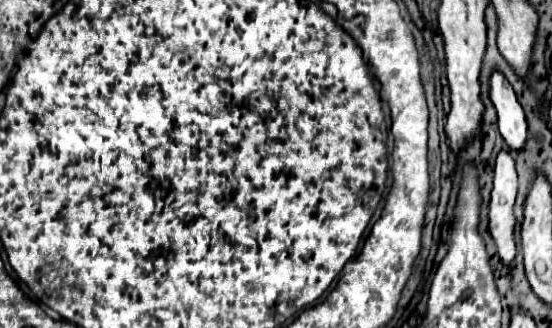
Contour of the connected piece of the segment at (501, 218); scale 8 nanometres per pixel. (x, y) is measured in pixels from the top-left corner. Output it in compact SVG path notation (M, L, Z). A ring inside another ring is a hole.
M500 150L496 156L494 166L494 188L492 188L492 200L490 200L490 234L496 240L498 254L504 264L510 264L516 246L514 246L514 198L518 190L518 178L514 168L514 158L508 150Z

